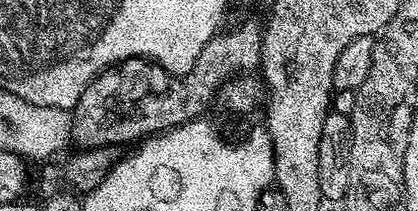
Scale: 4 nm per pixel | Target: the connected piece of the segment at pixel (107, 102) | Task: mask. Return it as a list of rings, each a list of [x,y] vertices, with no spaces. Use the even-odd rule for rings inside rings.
[[[240,22],[233,30],[225,29],[216,33],[215,36],[202,48],[194,68],[187,76],[179,80],[172,80],[169,86],[148,86],[148,82],[142,74],[143,66],[146,66],[145,59],[127,58],[110,66],[98,75],[92,83],[82,92],[76,109],[71,111],[72,138],[80,148],[95,148],[109,145],[113,148],[120,148],[123,142],[135,143],[149,136],[163,134],[165,130],[175,130],[178,126],[184,126],[188,122],[195,122],[201,117],[200,114],[217,97],[218,91],[225,82],[235,79],[237,76],[244,76],[247,70],[256,70],[260,64],[260,44],[262,41],[262,26],[256,22]]]

